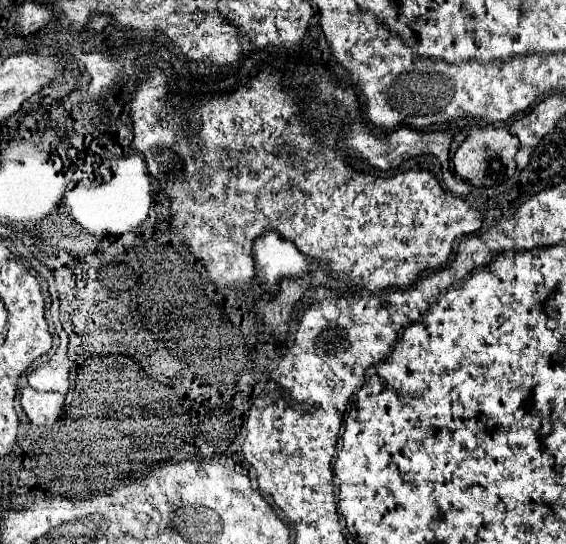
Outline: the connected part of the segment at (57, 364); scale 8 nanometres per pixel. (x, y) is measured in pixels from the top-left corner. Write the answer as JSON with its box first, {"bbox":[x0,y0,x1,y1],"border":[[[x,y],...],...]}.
{"bbox":[28,309,72,393],"border":[[[52,309],[52,321],[56,327],[58,335],[58,349],[50,353],[50,357],[28,375],[28,385],[34,387],[36,391],[54,391],[54,393],[68,393],[70,387],[70,369],[72,363],[68,359],[68,335],[62,331],[60,319],[58,319],[58,309]]]}

